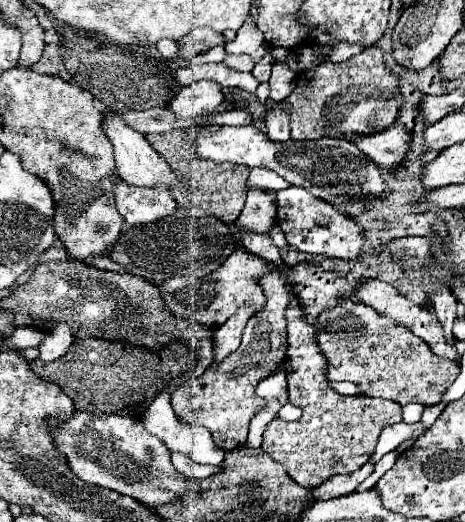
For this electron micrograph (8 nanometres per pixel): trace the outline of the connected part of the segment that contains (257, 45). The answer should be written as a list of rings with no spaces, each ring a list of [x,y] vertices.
[[[250,16],[247,17],[237,38],[229,44],[225,44],[225,50],[229,54],[247,54],[251,56],[255,63],[268,52],[269,48],[263,42],[263,34],[259,32],[259,28]]]

